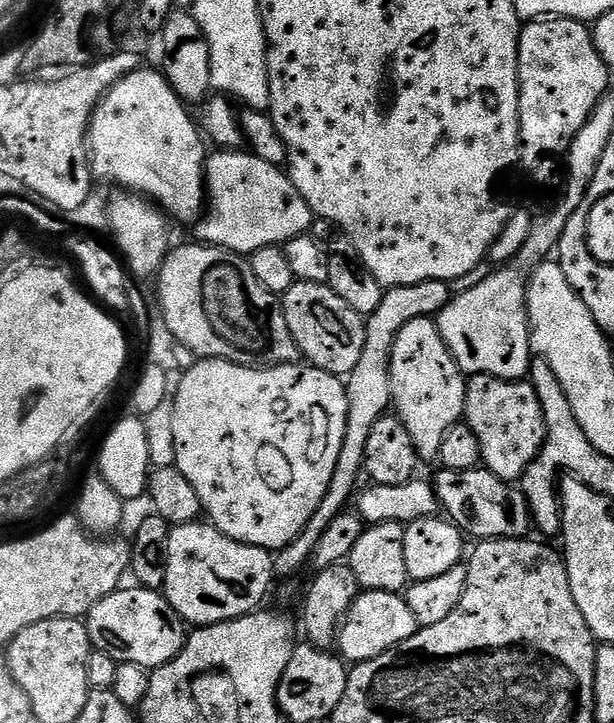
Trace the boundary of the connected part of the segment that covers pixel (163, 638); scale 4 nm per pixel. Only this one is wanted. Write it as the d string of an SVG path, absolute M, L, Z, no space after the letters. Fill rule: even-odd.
M131 587L117 588L88 611L88 637L95 651L110 654L117 664L134 662L155 670L180 653L186 639L186 624L157 589Z

